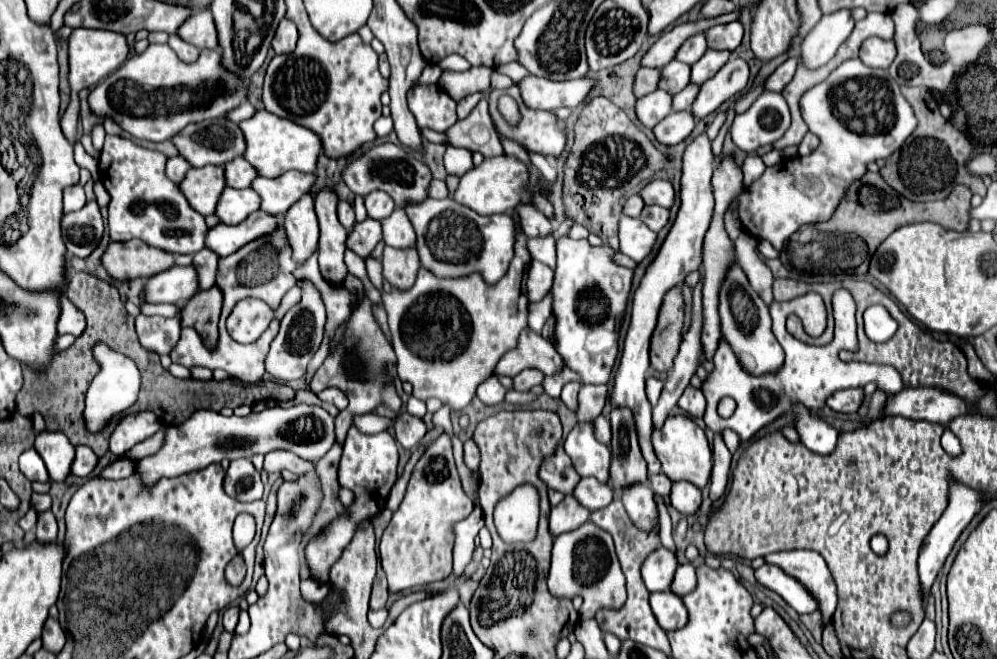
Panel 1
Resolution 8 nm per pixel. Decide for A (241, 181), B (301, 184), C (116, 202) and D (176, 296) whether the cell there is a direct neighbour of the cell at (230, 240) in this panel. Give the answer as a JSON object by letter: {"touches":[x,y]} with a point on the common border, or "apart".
{"A":"apart","B":{"touches":[270,213]},"C":{"touches":[205,237]},"D":"apart"}

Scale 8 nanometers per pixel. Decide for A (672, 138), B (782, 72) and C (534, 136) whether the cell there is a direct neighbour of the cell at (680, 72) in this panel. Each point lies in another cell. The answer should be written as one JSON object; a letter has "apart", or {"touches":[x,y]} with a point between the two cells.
{"A":"apart","B":"apart","C":"apart"}

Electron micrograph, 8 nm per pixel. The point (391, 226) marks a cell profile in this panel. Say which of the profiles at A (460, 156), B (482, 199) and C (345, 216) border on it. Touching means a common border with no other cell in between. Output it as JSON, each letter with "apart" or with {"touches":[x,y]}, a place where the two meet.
{"A":"apart","B":"apart","C":"apart"}

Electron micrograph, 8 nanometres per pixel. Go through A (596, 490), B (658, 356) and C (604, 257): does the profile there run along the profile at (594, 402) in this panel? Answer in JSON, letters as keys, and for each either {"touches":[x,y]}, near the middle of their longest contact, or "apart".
{"A":"apart","B":"apart","C":{"touches":[596,384]}}

